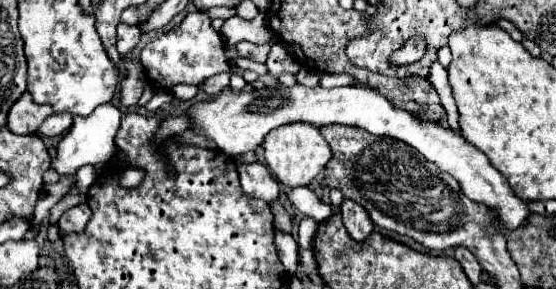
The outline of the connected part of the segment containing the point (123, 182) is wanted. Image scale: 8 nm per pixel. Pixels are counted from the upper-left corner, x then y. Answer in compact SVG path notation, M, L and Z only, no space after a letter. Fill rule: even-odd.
M130 166L130 168L126 168L126 170L122 170L122 172L118 174L118 182L120 182L120 186L124 186L124 188L134 188L134 186L138 186L142 180L144 180L144 170L142 170L142 168Z

